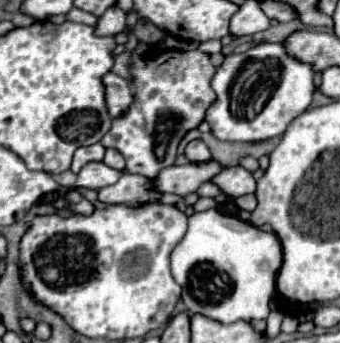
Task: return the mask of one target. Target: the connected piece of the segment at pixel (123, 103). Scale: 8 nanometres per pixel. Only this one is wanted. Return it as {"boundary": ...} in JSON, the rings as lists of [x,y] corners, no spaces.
{"boundary":[[[107,72],[103,78],[101,78],[103,86],[105,86],[105,104],[107,104],[107,110],[111,114],[111,118],[115,116],[121,116],[129,102],[133,100],[133,94],[131,94],[131,88],[129,88],[129,82],[113,72]]]}

